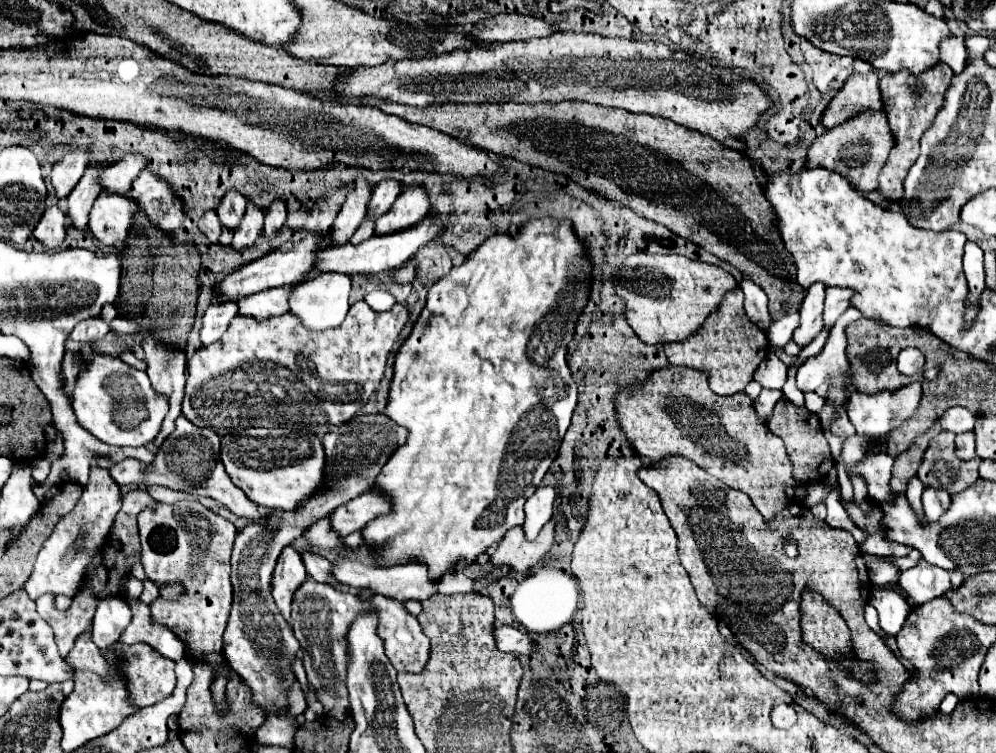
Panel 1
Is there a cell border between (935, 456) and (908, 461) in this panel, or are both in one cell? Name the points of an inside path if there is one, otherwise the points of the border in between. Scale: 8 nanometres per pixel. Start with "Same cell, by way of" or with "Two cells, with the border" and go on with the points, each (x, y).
Two cells, with the border (917, 474), (919, 464), (922, 464), (923, 452), (926, 452), (926, 449)

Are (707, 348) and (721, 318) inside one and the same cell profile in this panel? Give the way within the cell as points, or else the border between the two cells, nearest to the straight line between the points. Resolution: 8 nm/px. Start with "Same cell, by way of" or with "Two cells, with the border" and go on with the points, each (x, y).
Same cell, by way of (710, 332)

